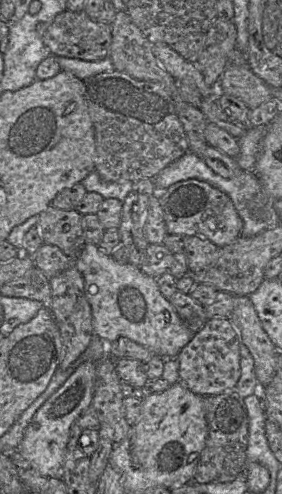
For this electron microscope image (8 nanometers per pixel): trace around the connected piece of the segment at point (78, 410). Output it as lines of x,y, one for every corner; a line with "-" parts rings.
97,363
80,364
65,383
57,389
37,410
25,429
23,439
18,446
20,455
30,467
39,474
51,478
60,477
63,468
69,433
80,414
92,405
96,382

